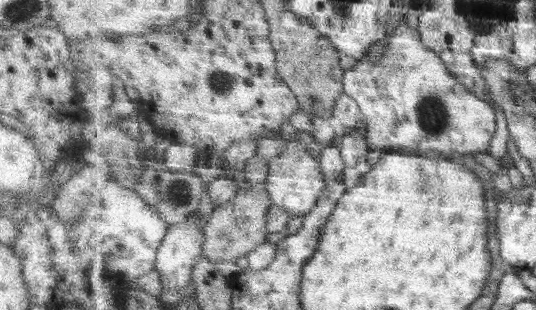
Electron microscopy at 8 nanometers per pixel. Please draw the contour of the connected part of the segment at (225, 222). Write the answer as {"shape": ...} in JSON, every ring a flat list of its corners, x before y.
{"shape":[[267,184,249,186,248,190,241,188,237,199,216,207,205,227,205,253,216,264,219,261,238,261,239,257,247,257,257,245,266,242,269,233,269,211,274,205]]}

